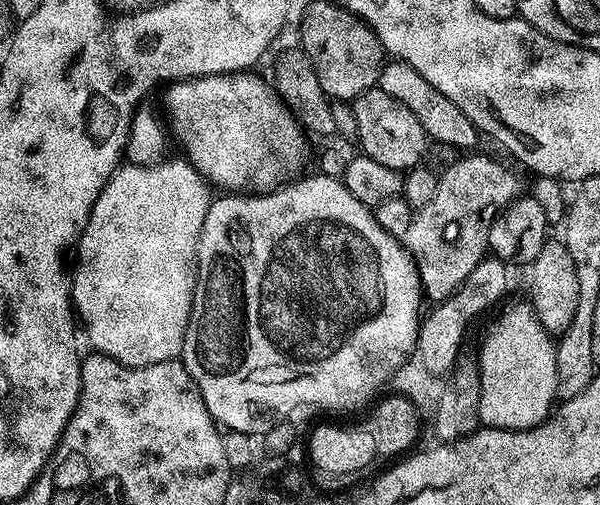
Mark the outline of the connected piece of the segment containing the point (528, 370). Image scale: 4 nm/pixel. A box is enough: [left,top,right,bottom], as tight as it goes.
[479,305,557,430]

